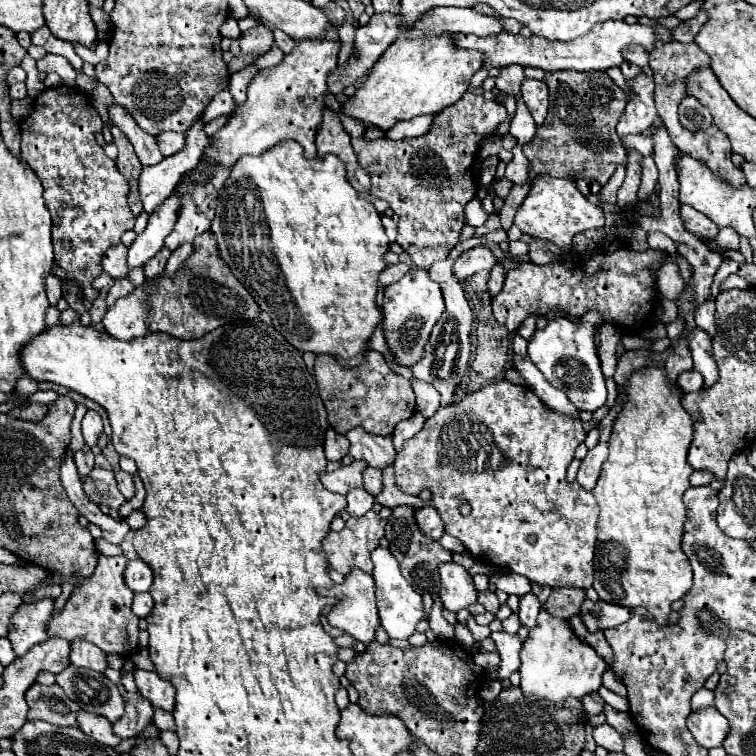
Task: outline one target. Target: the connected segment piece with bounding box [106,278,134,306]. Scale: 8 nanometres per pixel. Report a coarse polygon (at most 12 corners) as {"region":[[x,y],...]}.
{"region":[[120,278],[106,294],[112,306],[118,298],[128,296],[134,286],[128,278]]}

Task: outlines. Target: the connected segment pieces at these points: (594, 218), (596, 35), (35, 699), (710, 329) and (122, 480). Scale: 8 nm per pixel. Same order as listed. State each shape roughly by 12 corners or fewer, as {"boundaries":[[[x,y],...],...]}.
{"boundaries":[[[538,176],[514,224],[562,250],[602,210],[570,178]],[[604,22],[560,42],[508,32],[456,34],[460,48],[486,54],[488,68],[608,70],[628,46],[648,52],[654,26]],[[34,682],[28,720],[76,726],[78,706],[58,684]],[[714,298],[696,308],[696,326],[716,334]],[[116,472],[118,490],[126,500],[134,496],[134,480],[126,472]]]}

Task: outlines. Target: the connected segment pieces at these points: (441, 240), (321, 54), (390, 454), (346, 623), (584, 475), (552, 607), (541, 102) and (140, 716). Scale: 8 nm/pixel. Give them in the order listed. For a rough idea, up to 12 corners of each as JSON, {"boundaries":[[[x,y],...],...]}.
{"boundaries":[[[466,92],[426,136],[352,138],[416,268],[444,260],[506,120]],[[334,38],[300,42],[252,78],[206,162],[234,166],[282,140],[314,158]],[[352,428],[348,454],[374,468],[394,462],[392,436]],[[352,570],[344,584],[326,588],[342,602],[328,622],[362,644],[380,626],[374,580]],[[599,442],[586,454],[576,480],[592,490],[602,464],[608,444]],[[554,588],[544,608],[556,618],[580,612],[580,588]],[[526,78],[522,98],[540,126],[548,110],[548,86]],[[126,694],[126,714],[114,724],[120,738],[152,724],[154,708],[140,694]]]}

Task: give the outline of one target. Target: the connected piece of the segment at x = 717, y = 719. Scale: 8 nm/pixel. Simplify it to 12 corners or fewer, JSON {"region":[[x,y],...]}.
{"region":[[716,708],[688,716],[688,730],[700,746],[722,746],[730,732]]}

